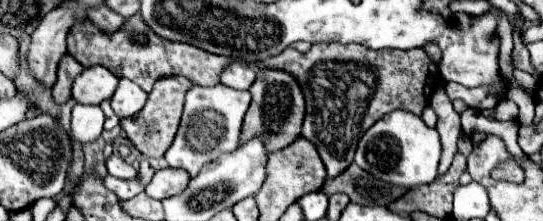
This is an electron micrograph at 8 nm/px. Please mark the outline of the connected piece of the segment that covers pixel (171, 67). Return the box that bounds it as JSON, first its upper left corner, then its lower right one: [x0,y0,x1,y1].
[67,16,239,92]

